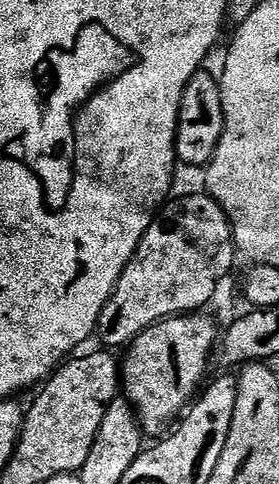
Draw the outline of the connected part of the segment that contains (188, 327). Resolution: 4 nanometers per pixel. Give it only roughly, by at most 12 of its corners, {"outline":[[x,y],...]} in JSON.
{"outline":[[199,311],[131,341],[120,385],[143,434],[203,388],[220,325]]}

